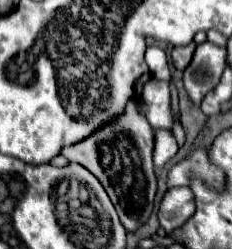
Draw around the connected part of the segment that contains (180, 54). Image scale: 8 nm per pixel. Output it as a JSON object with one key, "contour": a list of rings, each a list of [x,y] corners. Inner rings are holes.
{"contour":[[[189,43],[189,45],[185,45],[185,47],[173,47],[173,53],[171,53],[173,65],[175,65],[175,67],[187,65],[189,59],[193,57],[193,51],[195,51],[195,43]],[[185,59],[187,59],[187,61],[185,61]]]}

